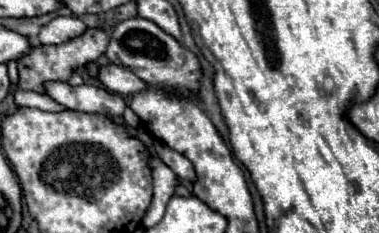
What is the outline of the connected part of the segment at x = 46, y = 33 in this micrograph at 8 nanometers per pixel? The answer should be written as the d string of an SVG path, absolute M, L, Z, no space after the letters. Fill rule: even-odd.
M58 16L50 20L38 34L40 44L64 44L86 32L86 24L76 16Z

